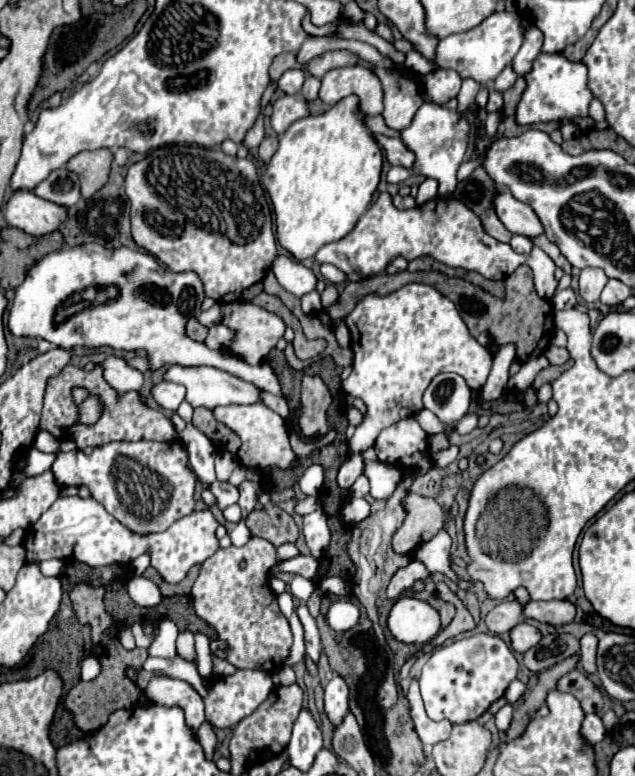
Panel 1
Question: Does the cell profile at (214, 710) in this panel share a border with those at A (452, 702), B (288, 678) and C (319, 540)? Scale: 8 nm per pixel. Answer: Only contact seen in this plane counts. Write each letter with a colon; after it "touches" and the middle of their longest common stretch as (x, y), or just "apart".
A: apart
B: touches (272, 680)
C: apart

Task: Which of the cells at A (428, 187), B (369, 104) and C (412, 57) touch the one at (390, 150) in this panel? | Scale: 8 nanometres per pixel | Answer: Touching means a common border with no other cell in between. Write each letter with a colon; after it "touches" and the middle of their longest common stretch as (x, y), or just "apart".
A: apart
B: apart
C: apart

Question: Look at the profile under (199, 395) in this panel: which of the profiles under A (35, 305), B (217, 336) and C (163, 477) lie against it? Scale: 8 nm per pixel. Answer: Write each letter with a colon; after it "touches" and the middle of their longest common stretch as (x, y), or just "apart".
A: touches (222, 370)
B: apart
C: apart

